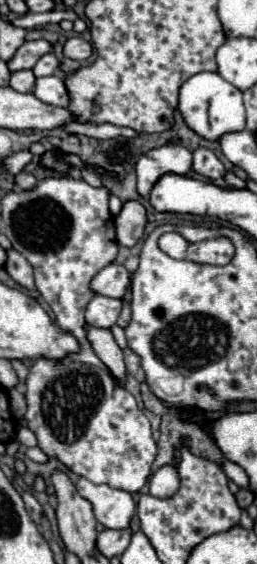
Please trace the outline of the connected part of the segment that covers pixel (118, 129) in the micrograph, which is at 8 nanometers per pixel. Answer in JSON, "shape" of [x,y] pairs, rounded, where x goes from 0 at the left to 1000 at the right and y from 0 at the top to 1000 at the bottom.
{"shape":[[[268,216],[253,223],[253,230],[268,238],[300,238],[300,241],[346,241],[346,245],[370,245],[370,248],[432,248],[432,245],[463,245],[463,241],[486,241],[486,245],[525,245],[541,241],[541,234],[525,234],[518,227],[479,227],[479,223],[447,223],[447,220],[362,220],[362,216]]]}

